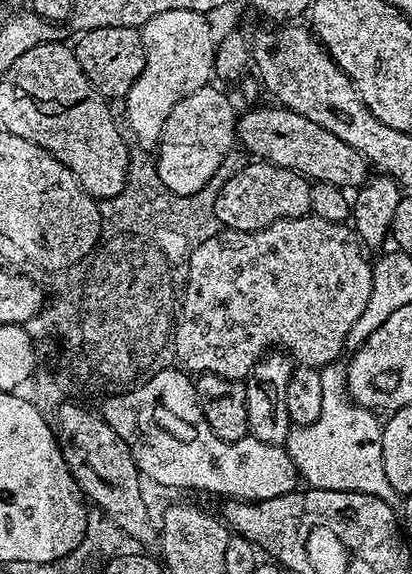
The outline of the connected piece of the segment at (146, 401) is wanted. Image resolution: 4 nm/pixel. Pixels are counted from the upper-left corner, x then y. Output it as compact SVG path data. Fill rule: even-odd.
M180 367L157 376L148 388L134 392L132 396L122 396L114 407L107 410L103 419L109 423L111 430L115 430L115 434L119 434L119 438L123 438L123 442L127 442L127 450L131 450L131 458L135 458L137 471L142 477L165 488L194 488L197 492L214 492L220 498L234 500L266 500L279 498L298 487L297 467L282 445L268 444L250 435L227 442L214 434L211 426L207 426L207 418L197 400L194 377Z

